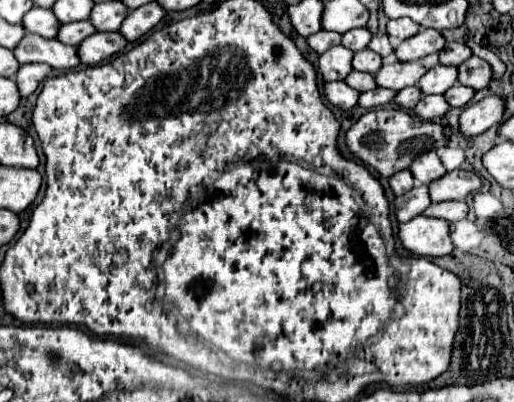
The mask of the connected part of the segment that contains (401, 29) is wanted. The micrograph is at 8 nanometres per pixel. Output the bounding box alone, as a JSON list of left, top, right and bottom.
[388,17,420,43]

